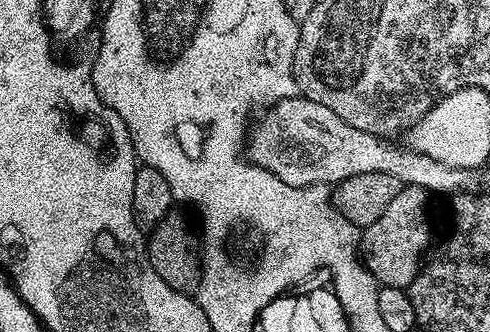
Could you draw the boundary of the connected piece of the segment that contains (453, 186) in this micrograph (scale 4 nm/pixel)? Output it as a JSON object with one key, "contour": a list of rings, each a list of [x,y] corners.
{"contour":[[[289,96],[268,105],[262,112],[265,113],[252,121],[247,132],[247,159],[275,174],[279,182],[287,182],[287,186],[336,186],[355,174],[379,172],[399,178],[402,185],[419,186],[430,194],[463,194],[472,189],[469,187],[473,184],[474,173],[470,169],[435,162],[435,158],[414,152],[407,146],[396,148],[393,142],[343,122],[339,114],[319,102],[311,102],[306,96]]]}

